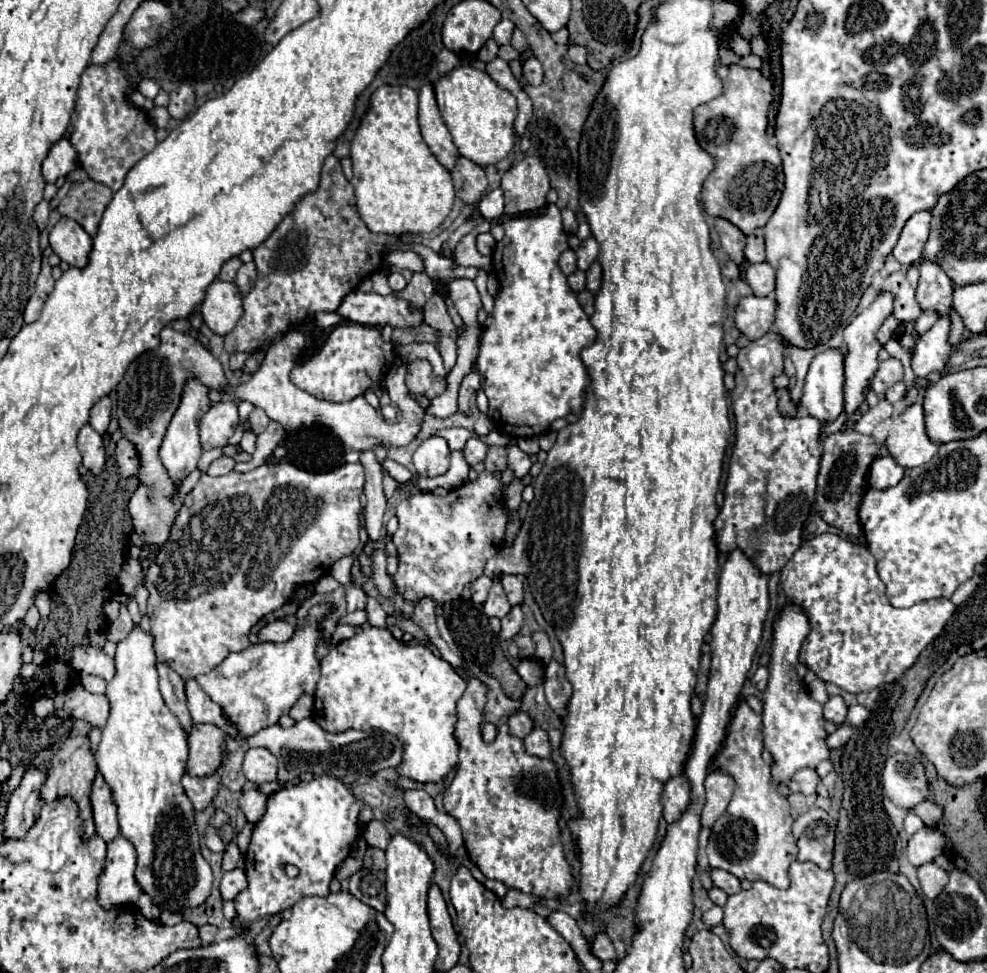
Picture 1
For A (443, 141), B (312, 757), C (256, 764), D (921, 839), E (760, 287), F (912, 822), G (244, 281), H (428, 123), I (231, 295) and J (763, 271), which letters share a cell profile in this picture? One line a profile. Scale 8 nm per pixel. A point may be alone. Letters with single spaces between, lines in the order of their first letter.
A H
B
C
D
E J
F
G
I

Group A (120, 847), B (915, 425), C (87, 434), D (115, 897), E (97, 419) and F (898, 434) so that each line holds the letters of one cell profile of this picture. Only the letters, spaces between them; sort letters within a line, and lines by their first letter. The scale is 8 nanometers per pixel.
A D
B F
C
E

